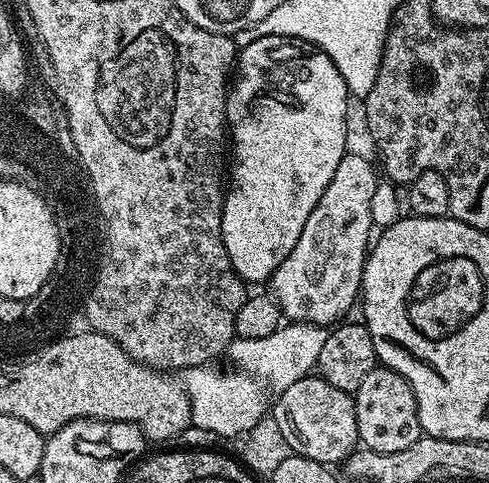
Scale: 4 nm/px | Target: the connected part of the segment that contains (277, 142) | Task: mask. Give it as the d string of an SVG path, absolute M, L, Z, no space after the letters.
M261 37L260 40L254 40L252 44L241 47L236 58L236 73L233 75L232 85L226 96L226 125L232 149L242 157L243 162L233 171L232 182L228 185L222 200L222 239L224 248L228 252L228 260L232 260L232 268L241 276L243 282L247 284L269 283L276 268L280 268L280 264L288 260L288 252L296 248L296 240L300 240L300 232L304 232L304 224L308 216L312 216L312 208L316 208L320 196L324 196L324 188L328 188L332 176L336 176L336 168L340 160L347 154L345 146L347 97L344 76L340 76L336 64L332 64L332 60L323 50L315 50L309 44L299 44L297 41L282 37Z

